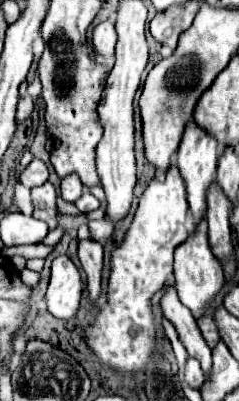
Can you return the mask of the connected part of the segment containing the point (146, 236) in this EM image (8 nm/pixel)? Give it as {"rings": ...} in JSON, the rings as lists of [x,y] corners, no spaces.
{"rings":[[[173,163],[169,171],[163,175],[155,175],[147,189],[143,191],[139,199],[139,207],[135,213],[135,219],[123,239],[123,243],[113,251],[111,257],[111,277],[109,277],[109,287],[107,287],[107,305],[99,311],[95,317],[95,323],[85,329],[85,339],[93,353],[103,361],[109,363],[111,367],[123,371],[123,373],[133,373],[139,371],[147,365],[151,357],[151,349],[155,343],[155,323],[153,323],[153,313],[151,313],[151,297],[155,291],[161,291],[167,279],[173,275],[173,251],[177,245],[181,245],[189,237],[187,229],[187,213],[189,205],[185,199],[185,183],[181,183],[181,173],[177,171],[177,165]]]}

